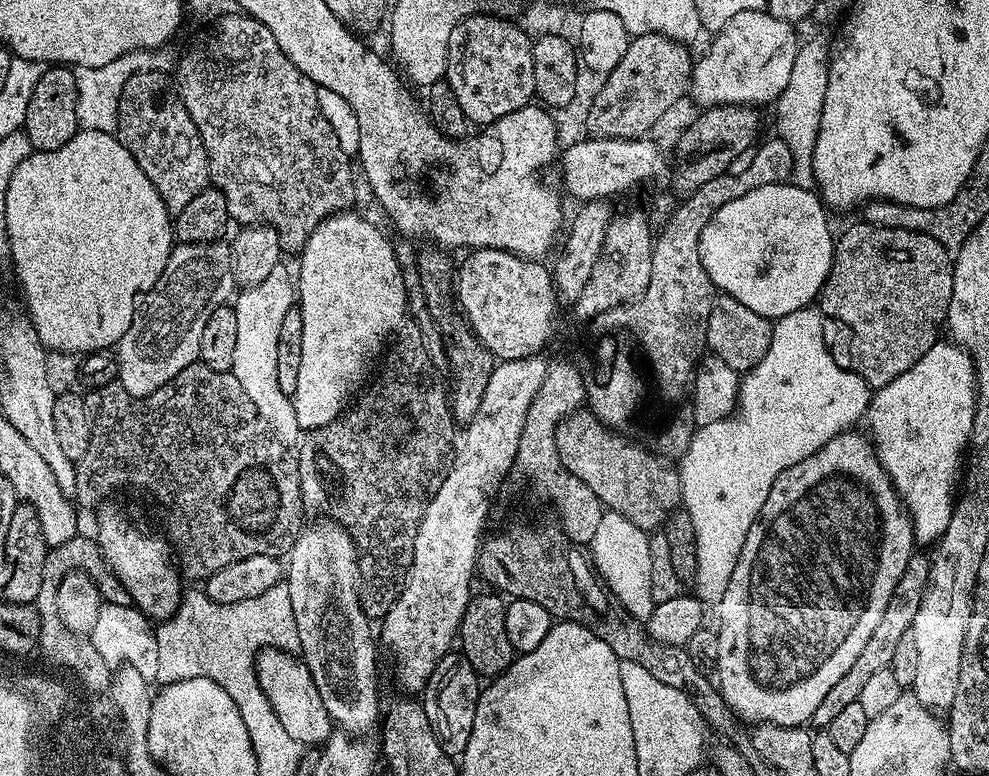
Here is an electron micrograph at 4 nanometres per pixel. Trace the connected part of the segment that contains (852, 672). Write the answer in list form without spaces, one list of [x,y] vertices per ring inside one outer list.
[[[914,554],[910,562],[906,562],[906,570],[902,570],[902,578],[898,578],[898,586],[894,586],[894,594],[890,594],[890,602],[886,602],[886,611],[882,613],[882,619],[878,622],[874,634],[866,641],[866,647],[862,649],[862,654],[858,654],[858,659],[854,661],[854,666],[830,686],[826,698],[822,698],[822,703],[818,705],[818,710],[814,710],[810,724],[813,729],[827,730],[830,722],[834,722],[834,717],[843,710],[845,706],[850,706],[850,702],[860,699],[862,686],[873,676],[877,670],[889,667],[894,658],[894,650],[898,647],[898,641],[902,634],[911,632],[914,614],[918,614],[918,606],[922,606],[922,594],[924,587],[928,585],[928,570],[930,567],[929,557],[926,555]]]

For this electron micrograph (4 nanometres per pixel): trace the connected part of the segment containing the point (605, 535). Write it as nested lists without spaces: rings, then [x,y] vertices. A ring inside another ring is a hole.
[[[605,511],[590,545],[592,560],[600,571],[604,588],[616,597],[618,603],[632,617],[647,618],[652,613],[654,601],[650,594],[650,542],[645,529],[634,526],[622,514]]]

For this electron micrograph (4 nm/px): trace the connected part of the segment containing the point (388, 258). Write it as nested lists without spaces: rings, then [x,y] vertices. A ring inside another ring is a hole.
[[[345,210],[334,216],[327,216],[314,230],[314,234],[310,234],[306,246],[298,256],[302,367],[298,370],[298,386],[296,391],[291,393],[290,399],[301,429],[304,430],[321,428],[334,422],[349,407],[353,397],[365,387],[374,365],[381,359],[397,326],[405,323],[408,312],[408,291],[404,288],[404,272],[396,257],[393,241],[388,241],[383,230],[375,228],[366,217],[355,216],[354,213],[355,211]]]

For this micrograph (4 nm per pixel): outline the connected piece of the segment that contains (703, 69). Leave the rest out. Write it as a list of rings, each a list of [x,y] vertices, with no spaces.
[[[755,8],[734,14],[734,18],[711,37],[712,45],[705,50],[704,57],[693,63],[690,96],[700,106],[771,105],[782,90],[786,90],[786,82],[790,82],[790,70],[798,47],[795,30],[791,23],[772,17],[767,10]]]

